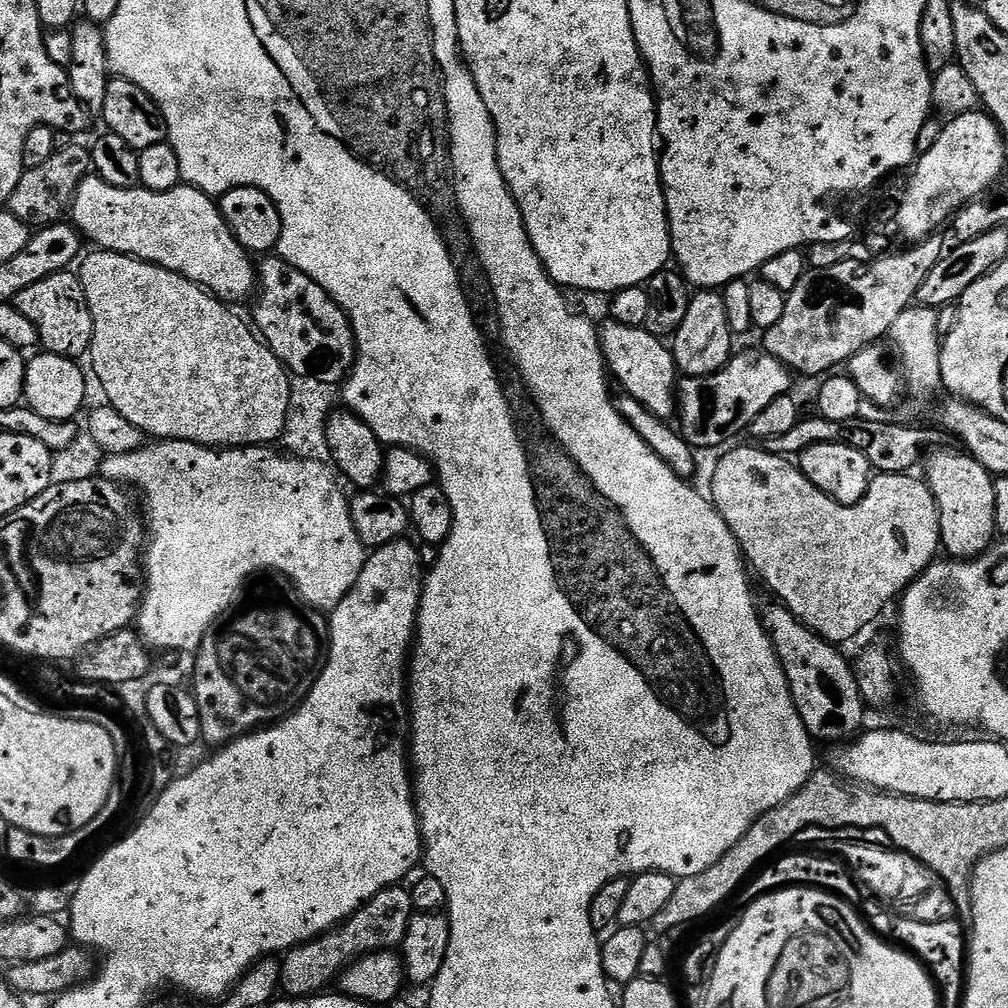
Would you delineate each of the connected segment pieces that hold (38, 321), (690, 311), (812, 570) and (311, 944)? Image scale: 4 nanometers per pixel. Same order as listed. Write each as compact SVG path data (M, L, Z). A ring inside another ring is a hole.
M75 271L56 272L26 286L26 290L17 294L14 303L19 312L26 314L26 318L34 322L34 330L38 330L40 339L39 347L44 352L80 358L83 352L85 355L91 349L94 322L88 309L86 294L80 285L80 277Z
M700 290L689 299L686 318L682 318L682 326L671 337L670 347L677 369L684 376L709 376L732 359L732 340L734 334L726 322L723 295L716 290Z
M752 446L756 448L736 448L733 452L728 452L724 457L721 458L720 461L716 464L716 469L712 472L712 492L710 491L710 499L713 504L715 504L716 509L722 514L722 518L726 522L726 526L730 526L730 530L734 534L734 538L740 544L740 551L747 563L750 565L751 571L753 573L756 572L761 576L762 579L768 583L768 588L773 592L775 599L779 601L779 603L783 604L785 608L788 608L796 615L797 620L800 621L801 624L804 624L809 630L812 632L817 632L823 640L827 640L830 644L835 644L837 646L844 646L844 643L847 640L852 640L856 635L859 634L860 631L863 630L867 624L872 624L876 619L880 616L880 611L883 610L884 607L887 606L888 603L895 601L897 597L903 593L904 589L908 587L909 584L912 584L919 578L919 576L925 572L926 569L934 563L937 559L938 553L941 551L942 545L940 542L940 523L938 522L938 506L934 502L934 498L932 497L932 491L928 489L927 483L923 479L917 478L915 480L915 475L912 474L876 474L873 475L872 484L868 487L868 493L863 496L858 503L856 504L839 504L838 501L830 499L826 494L822 494L822 490L818 490L814 485L809 482L807 478L803 474L801 474L799 467L791 459L775 456L772 452L764 451L763 447L760 446Z
M393 886L382 890L364 903L352 917L336 925L331 932L283 953L280 960L280 986L283 995L299 998L323 993L327 989L324 987L331 980L333 983L353 960L381 950L399 949L406 938L406 926L410 926L413 915L412 893L407 887Z

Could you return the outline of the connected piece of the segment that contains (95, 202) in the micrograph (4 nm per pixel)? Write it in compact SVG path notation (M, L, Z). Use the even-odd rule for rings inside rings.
M89 174L72 199L70 223L87 243L89 240L97 249L132 256L135 260L144 260L147 264L170 270L194 282L204 291L211 292L216 299L223 300L229 306L236 306L239 300L246 299L248 295L249 299L257 287L258 268L253 257L241 246L238 238L234 238L230 226L226 226L219 203L197 188L177 186L165 192L151 192L143 186L119 188L110 186L110 182L102 182L100 176Z

